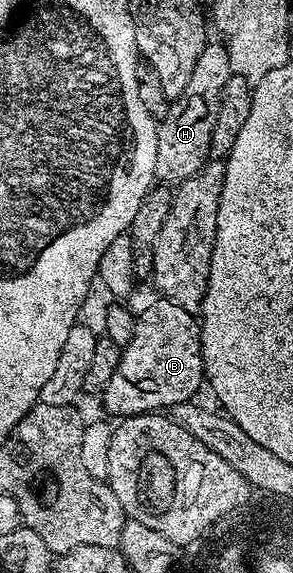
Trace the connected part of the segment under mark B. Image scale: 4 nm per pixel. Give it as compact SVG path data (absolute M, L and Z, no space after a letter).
M157 297L150 307L136 312L135 334L131 341L121 349L121 360L111 373L111 381L107 381L104 391L99 396L99 402L105 406L109 415L128 417L130 415L143 415L157 413L162 409L174 407L176 403L188 403L194 398L205 379L205 366L201 356L201 325L197 315L187 313L187 309L179 309L171 301Z

